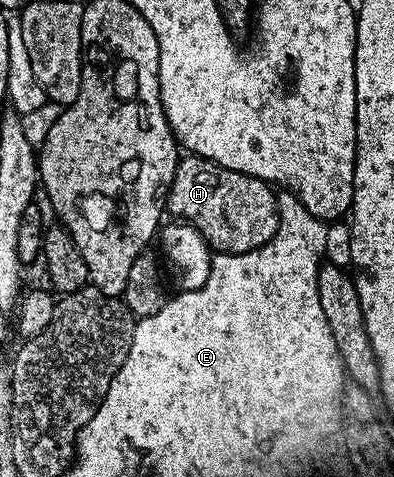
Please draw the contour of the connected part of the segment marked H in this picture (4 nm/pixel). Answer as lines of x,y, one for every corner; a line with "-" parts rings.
184,155
176,162
174,179
166,194
166,209
167,212
169,209
173,213
173,218
193,225
216,253
245,253
255,249
257,245
264,244
275,233
276,226
280,223
276,199
277,194
267,181
238,171
230,171
205,157

